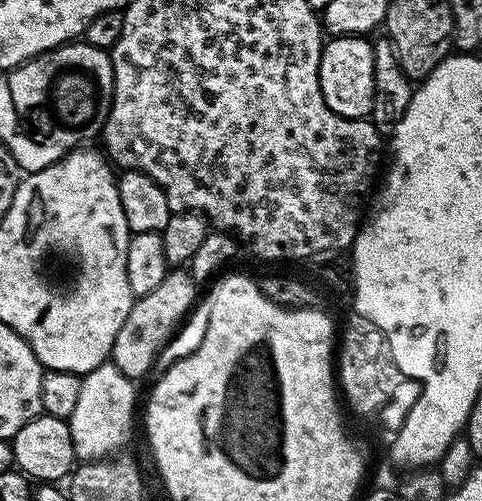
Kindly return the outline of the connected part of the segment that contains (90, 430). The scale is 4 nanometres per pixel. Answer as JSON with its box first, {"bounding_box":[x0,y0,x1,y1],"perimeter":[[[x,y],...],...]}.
{"bounding_box":[68,361,136,461],"perimeter":[[[110,361],[98,365],[81,378],[82,389],[78,393],[78,405],[68,419],[70,437],[74,441],[76,458],[95,461],[115,456],[128,443],[132,435],[132,418],[136,415],[136,387]]]}

